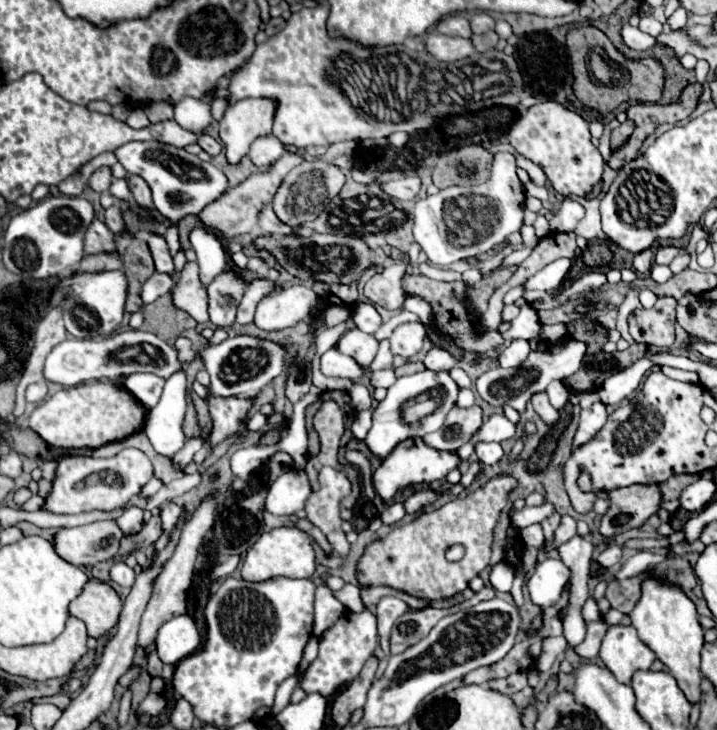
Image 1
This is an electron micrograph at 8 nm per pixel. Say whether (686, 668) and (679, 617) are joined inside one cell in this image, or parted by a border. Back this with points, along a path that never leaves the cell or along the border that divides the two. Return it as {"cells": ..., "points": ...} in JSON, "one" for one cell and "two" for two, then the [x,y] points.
{"cells":"one","points":[[685,643]]}

